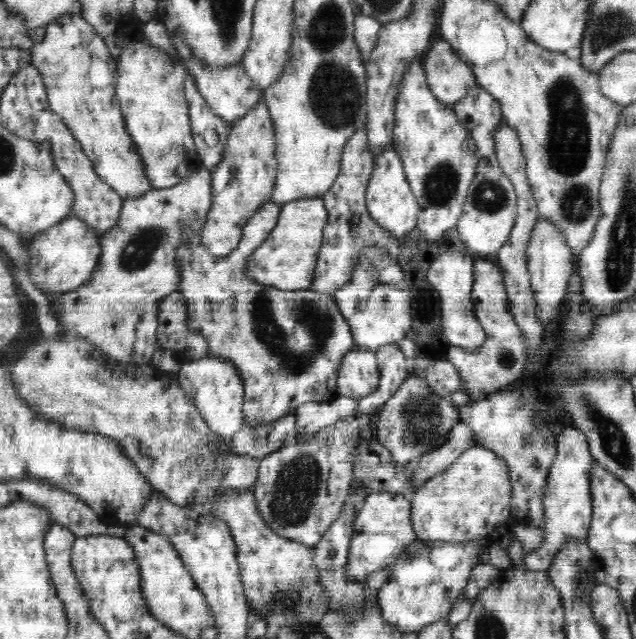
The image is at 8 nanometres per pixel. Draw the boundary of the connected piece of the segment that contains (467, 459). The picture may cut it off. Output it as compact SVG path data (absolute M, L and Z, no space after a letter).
M474 445L465 449L442 473L427 479L411 500L410 522L418 541L487 540L496 526L510 519L512 482L508 464L496 452Z

